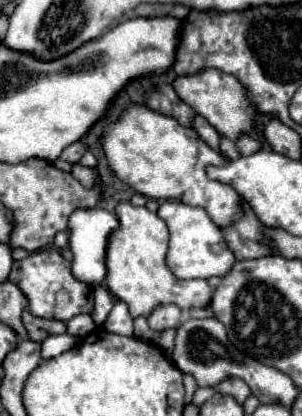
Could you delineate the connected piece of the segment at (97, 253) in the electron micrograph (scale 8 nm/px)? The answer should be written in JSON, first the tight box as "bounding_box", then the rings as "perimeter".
{"bounding_box":[70,207,118,285],"perimeter":[[[94,207],[94,209],[76,209],[70,215],[70,251],[74,253],[72,261],[72,273],[76,279],[88,283],[88,285],[100,285],[106,279],[106,249],[110,235],[114,229],[118,229],[118,217],[106,209]]]}

